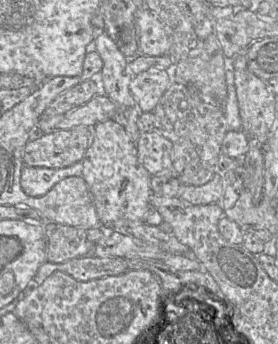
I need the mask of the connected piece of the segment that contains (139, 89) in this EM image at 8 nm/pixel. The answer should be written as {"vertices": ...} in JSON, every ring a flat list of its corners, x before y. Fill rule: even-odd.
{"vertices":[[151,67,132,78,129,89,140,111,152,112,171,82,172,74]]}

